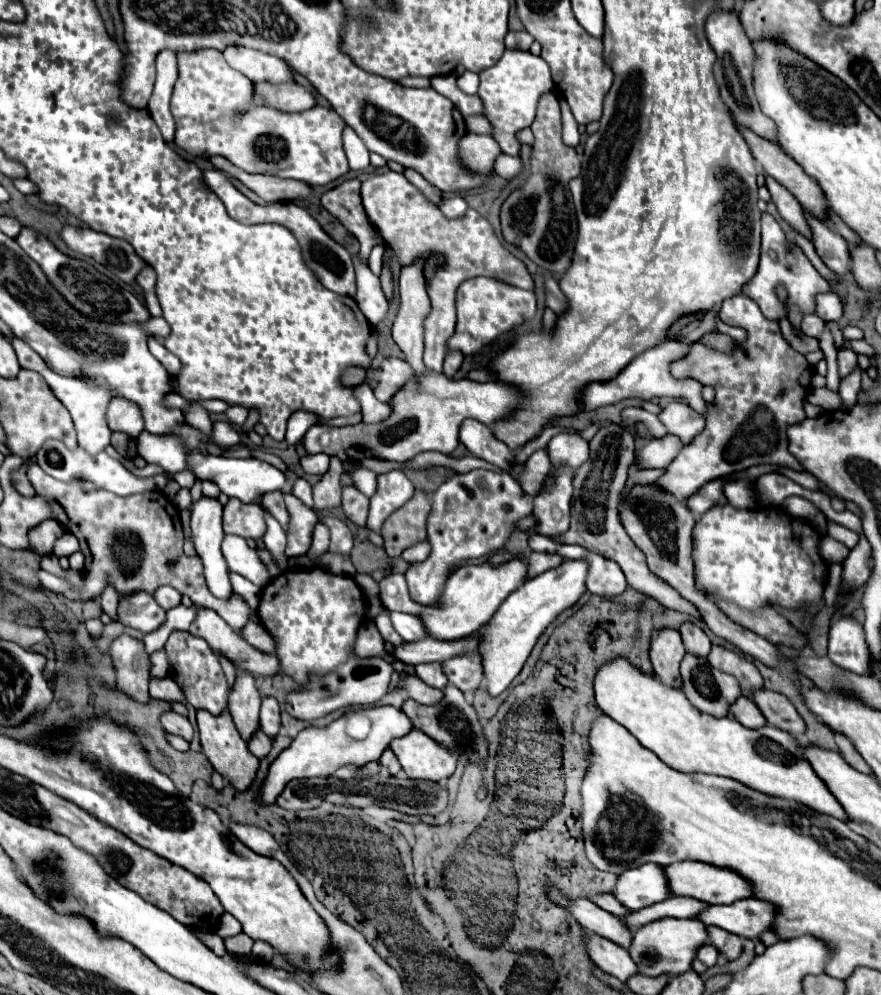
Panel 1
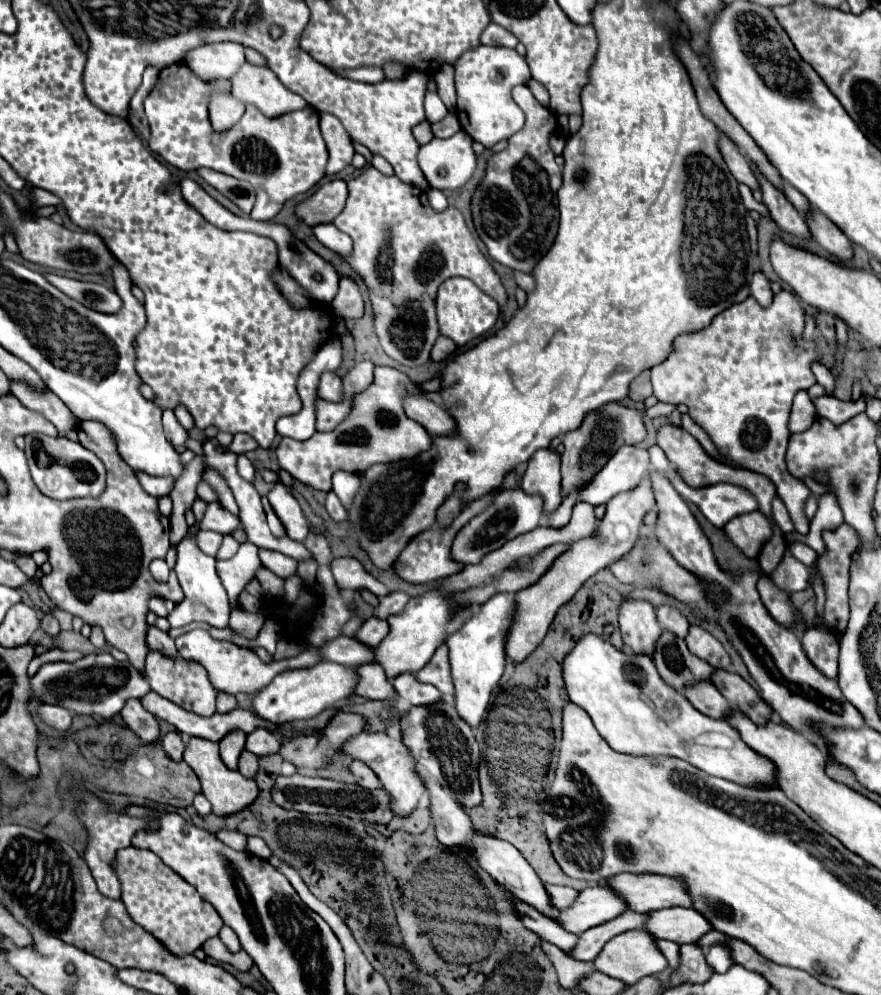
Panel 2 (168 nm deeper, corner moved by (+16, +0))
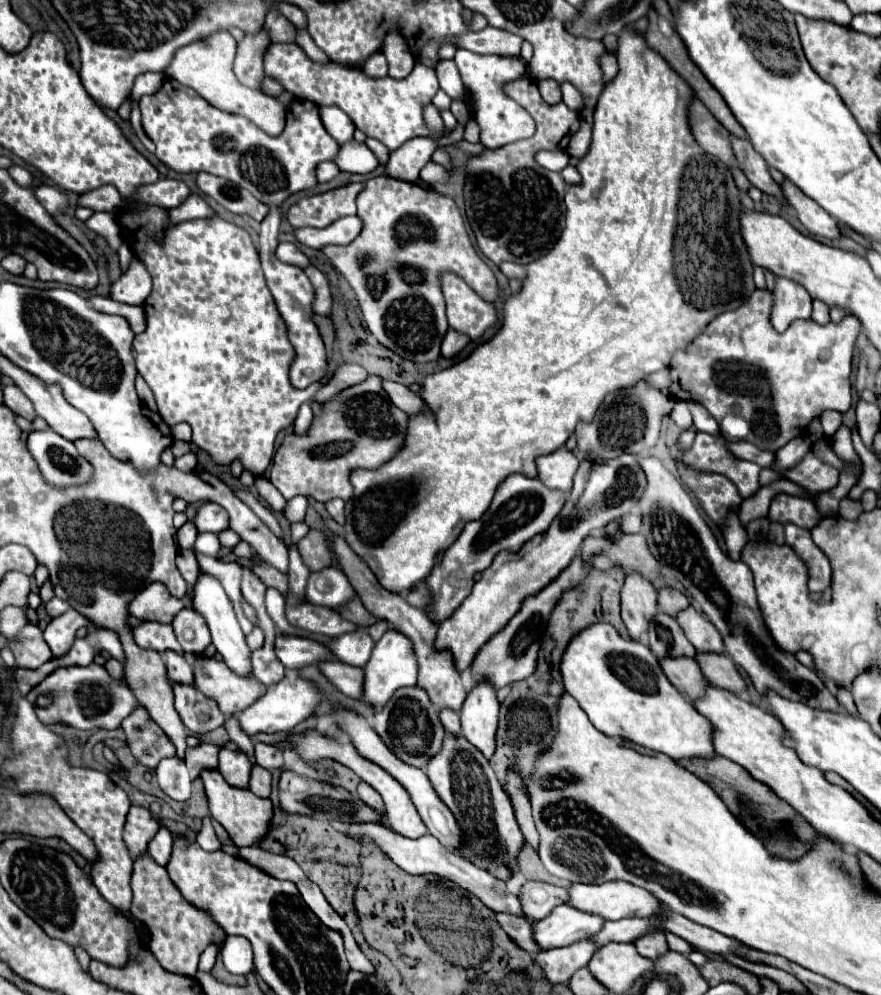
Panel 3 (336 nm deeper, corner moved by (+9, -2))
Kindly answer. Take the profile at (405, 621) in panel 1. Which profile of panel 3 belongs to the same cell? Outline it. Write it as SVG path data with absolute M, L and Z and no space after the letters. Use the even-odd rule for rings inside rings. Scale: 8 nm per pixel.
M365 628L337 636L325 644L335 660L349 664L349 666L359 666L359 668L363 668L367 664L371 650L375 646L375 642L371 640L371 636L367 634Z

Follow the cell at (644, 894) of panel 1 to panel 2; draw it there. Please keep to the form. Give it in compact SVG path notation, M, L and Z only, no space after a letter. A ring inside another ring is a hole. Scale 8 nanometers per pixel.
M598 882L582 890L578 900L570 908L558 912L556 920L568 932L582 934L596 924L604 924L620 916L624 910L626 910L624 898L616 896L608 882Z

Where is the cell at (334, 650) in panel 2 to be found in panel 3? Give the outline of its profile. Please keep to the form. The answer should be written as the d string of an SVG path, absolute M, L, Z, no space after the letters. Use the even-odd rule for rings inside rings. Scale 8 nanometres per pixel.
M287 634L275 636L275 654L285 668L299 668L333 658L323 644L311 638L287 636Z

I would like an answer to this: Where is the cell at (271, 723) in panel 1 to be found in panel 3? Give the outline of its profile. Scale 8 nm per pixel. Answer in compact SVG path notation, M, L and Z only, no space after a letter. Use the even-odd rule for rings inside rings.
M263 742L255 744L255 758L257 758L257 764L267 770L283 766L283 752L271 744L263 744Z

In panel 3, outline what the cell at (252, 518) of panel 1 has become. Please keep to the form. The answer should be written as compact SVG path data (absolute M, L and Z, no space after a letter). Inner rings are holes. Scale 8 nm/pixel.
M205 502L197 508L197 514L193 518L193 524L197 532L221 532L229 528L229 516L227 510L221 508L215 502Z

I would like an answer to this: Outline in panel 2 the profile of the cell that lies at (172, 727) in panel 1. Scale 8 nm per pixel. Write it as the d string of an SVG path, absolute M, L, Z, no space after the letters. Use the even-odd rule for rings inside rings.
M168 732L166 736L162 736L162 746L172 760L182 760L184 742L182 742L182 736L178 732Z

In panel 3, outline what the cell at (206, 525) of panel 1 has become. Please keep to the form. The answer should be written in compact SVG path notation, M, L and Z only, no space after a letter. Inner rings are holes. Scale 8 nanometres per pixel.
M201 574L197 584L195 584L195 598L193 598L193 606L195 610L207 620L207 626L211 630L211 642L217 648L217 652L223 656L223 662L239 676L247 676L251 674L251 650L245 642L245 634L235 618L231 600L227 598L227 594L223 592L223 586L219 582L215 582L215 578Z

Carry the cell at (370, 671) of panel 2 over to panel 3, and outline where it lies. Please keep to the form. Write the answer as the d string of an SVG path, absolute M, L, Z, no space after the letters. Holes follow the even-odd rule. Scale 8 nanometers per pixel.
M327 660L319 664L319 670L339 692L355 700L361 698L361 692L363 692L363 670L361 668L353 668L337 660Z

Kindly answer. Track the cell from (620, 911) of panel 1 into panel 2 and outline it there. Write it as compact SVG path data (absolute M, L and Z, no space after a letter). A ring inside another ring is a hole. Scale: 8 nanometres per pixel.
M546 884L546 890L548 890L548 894L550 894L550 898L552 898L552 904L554 904L556 910L562 910L562 908L574 904L574 900L576 900L576 896L578 896L576 890L564 888L564 886L552 886L552 884Z

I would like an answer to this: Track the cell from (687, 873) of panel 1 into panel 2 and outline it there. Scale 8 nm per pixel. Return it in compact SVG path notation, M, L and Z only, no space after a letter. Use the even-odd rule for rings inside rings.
M618 874L608 878L610 886L620 892L630 910L652 912L672 906L692 906L692 894L684 888L684 880L652 874Z

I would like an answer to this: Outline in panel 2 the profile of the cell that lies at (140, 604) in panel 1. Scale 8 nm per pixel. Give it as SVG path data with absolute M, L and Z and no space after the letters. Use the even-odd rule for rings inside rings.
M148 626L148 632L146 632L146 644L150 646L150 648L154 648L154 650L162 650L162 652L166 652L168 656L176 656L176 646L174 646L174 640L166 634L166 632L162 632L162 630L158 630L156 626Z

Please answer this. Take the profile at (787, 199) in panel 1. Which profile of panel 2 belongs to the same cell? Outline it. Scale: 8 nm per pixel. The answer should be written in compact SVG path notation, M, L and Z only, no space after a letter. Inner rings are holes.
M720 134L720 152L730 168L730 172L734 174L734 178L746 186L750 186L750 190L760 190L760 184L750 168L750 162L740 154L740 150L734 146L732 140L728 140L726 136Z

